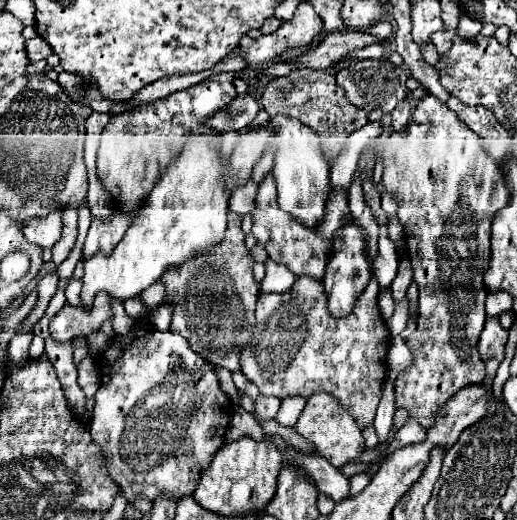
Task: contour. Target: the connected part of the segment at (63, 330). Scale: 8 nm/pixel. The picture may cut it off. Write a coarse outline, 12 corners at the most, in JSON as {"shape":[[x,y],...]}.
{"shape":[[97,294],[91,311],[64,304],[50,320],[56,342],[97,332],[112,318],[109,296]]}

